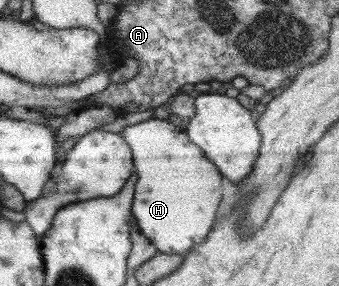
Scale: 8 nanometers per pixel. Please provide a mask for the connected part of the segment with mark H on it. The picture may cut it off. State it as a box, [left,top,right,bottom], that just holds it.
[121,117,221,256]

